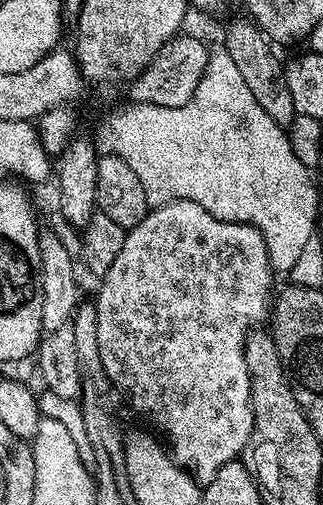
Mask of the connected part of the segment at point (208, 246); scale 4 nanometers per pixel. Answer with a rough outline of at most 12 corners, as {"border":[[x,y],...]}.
{"border":[[173,200],[96,295],[110,383],[199,485],[239,459],[251,224]]}

